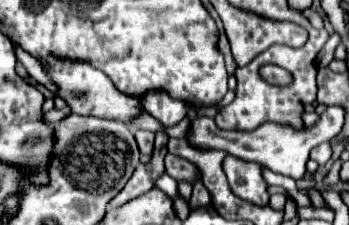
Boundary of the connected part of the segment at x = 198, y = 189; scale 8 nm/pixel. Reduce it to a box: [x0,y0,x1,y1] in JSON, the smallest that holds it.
[190,178,210,208]

